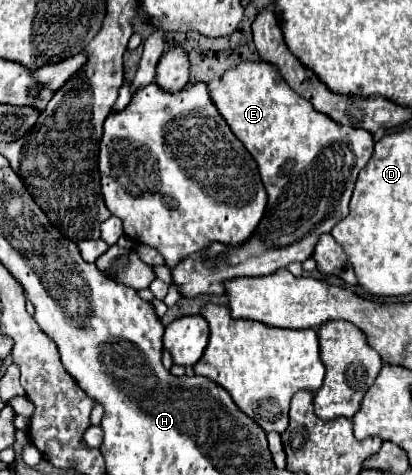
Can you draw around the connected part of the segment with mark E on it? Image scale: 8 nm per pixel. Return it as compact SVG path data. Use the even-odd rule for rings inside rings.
M241 62L237 68L227 70L219 86L211 92L211 100L229 124L231 132L255 158L269 202L265 218L261 220L255 236L251 236L249 244L239 248L211 244L203 252L195 252L195 256L187 256L181 264L175 266L171 272L173 284L185 298L195 298L199 294L223 294L223 282L229 278L267 276L291 262L305 262L311 258L319 236L331 232L333 226L349 214L349 200L357 182L357 174L373 154L373 136L367 130L339 128L339 124L331 124L327 116L315 112L311 102L295 94L267 62Z

